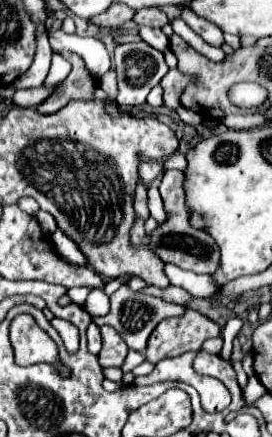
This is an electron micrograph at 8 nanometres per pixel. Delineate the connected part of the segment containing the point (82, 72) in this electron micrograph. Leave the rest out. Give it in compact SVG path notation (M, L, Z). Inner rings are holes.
M62 52L62 56L72 64L72 72L68 78L38 106L40 114L54 114L56 110L64 108L72 100L92 100L94 90L98 88L96 78L84 66L84 60L78 54Z

